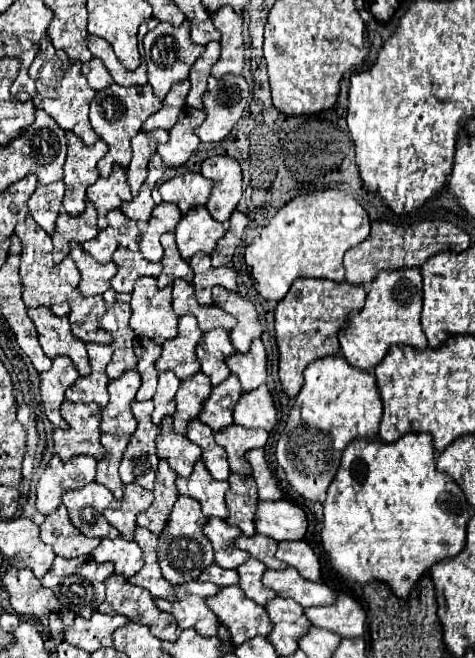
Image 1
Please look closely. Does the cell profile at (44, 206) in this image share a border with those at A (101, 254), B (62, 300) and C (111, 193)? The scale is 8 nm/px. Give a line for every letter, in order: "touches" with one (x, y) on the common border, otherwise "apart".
A: apart
B: touches (39, 224)
C: apart

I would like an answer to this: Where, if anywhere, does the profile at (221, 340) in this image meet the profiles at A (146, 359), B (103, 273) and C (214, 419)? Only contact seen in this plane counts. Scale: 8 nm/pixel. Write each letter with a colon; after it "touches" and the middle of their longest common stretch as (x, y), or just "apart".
A: apart
B: apart
C: touches (221, 381)

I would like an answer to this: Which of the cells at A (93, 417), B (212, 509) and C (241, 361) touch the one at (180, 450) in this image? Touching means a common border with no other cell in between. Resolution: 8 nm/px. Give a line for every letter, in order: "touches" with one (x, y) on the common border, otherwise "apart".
A: apart
B: touches (191, 471)
C: apart

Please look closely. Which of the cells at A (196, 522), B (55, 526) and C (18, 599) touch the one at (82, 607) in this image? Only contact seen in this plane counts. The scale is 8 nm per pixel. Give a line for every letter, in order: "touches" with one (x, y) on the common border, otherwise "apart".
A: apart
B: touches (74, 556)
C: touches (49, 588)

